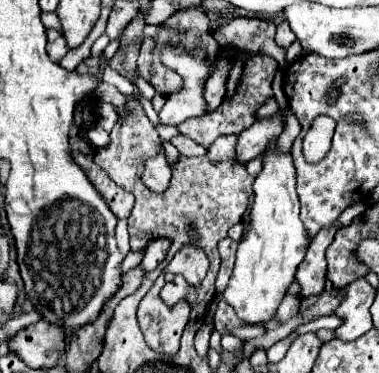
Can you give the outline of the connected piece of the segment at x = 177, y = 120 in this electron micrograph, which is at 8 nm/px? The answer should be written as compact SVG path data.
M162 45L160 47L160 61L164 67L172 69L182 77L182 87L176 95L170 95L164 109L158 113L160 121L166 125L178 126L182 121L190 117L204 117L208 113L208 103L204 99L204 87L206 81L212 73L212 63L206 61L206 49L204 47L194 47L186 49L182 45Z

